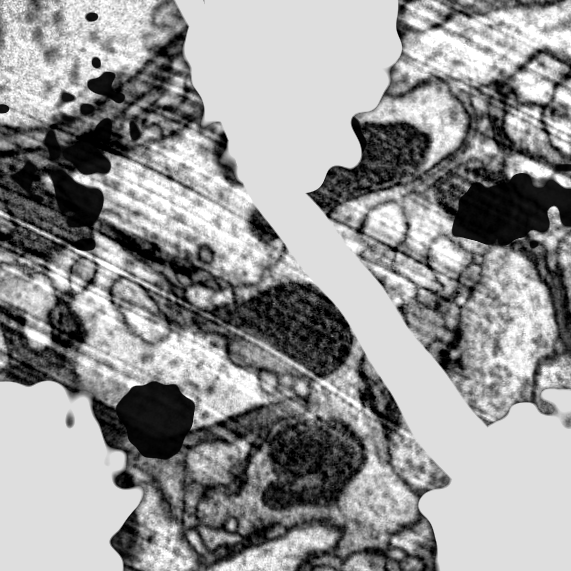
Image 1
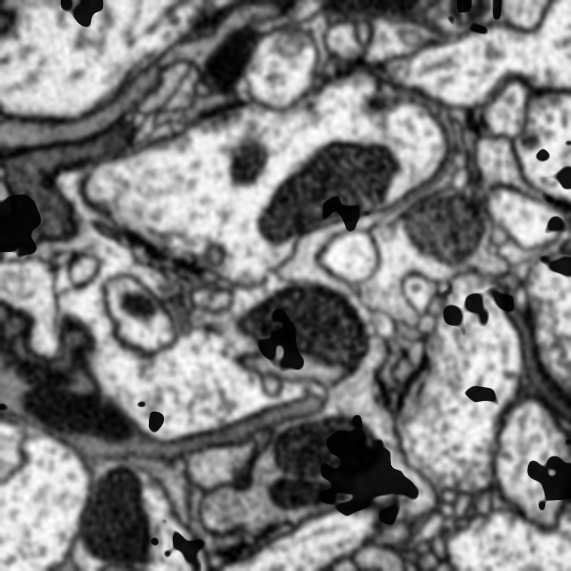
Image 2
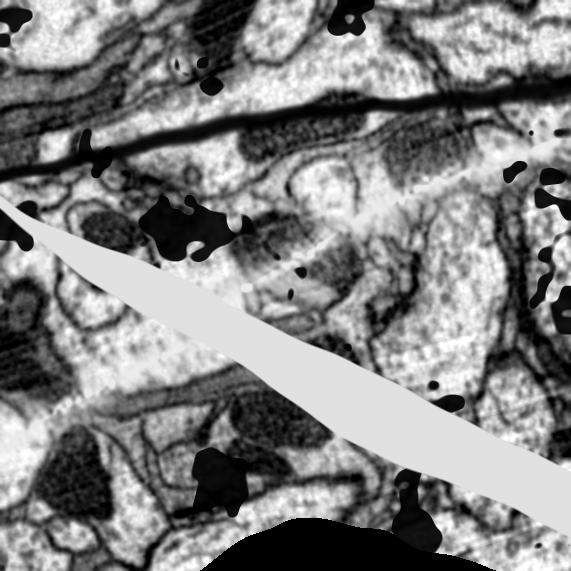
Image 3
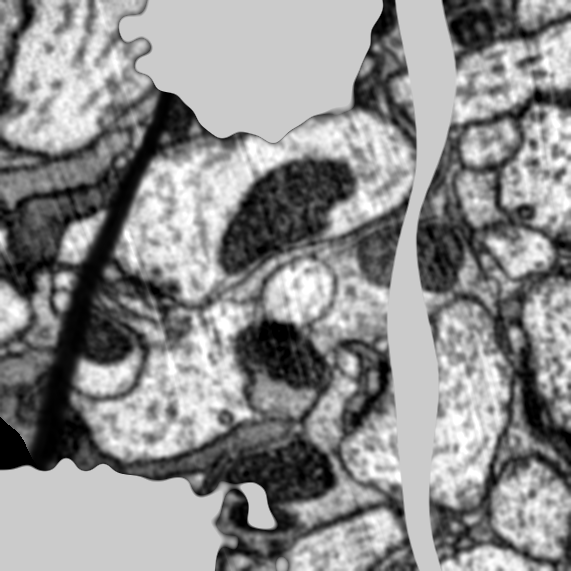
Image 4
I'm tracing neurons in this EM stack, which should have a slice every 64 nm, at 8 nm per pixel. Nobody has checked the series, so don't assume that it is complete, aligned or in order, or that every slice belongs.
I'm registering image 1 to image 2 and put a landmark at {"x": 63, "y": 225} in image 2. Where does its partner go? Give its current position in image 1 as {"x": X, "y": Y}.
{"x": 59, "y": 222}

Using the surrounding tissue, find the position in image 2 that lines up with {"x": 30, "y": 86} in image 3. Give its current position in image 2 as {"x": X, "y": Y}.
{"x": 47, "y": 127}

